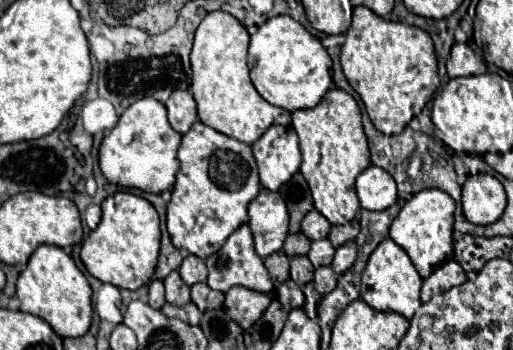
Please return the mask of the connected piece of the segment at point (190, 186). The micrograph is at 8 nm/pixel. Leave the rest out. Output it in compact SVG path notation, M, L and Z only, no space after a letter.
M196 122L188 134L182 136L180 150L180 172L176 174L176 184L172 188L172 200L168 202L168 232L172 244L178 250L186 250L198 258L208 258L210 254L218 252L226 238L242 224L248 222L248 204L260 192L260 178L258 166L252 154L252 148L236 138L230 138L214 128Z

